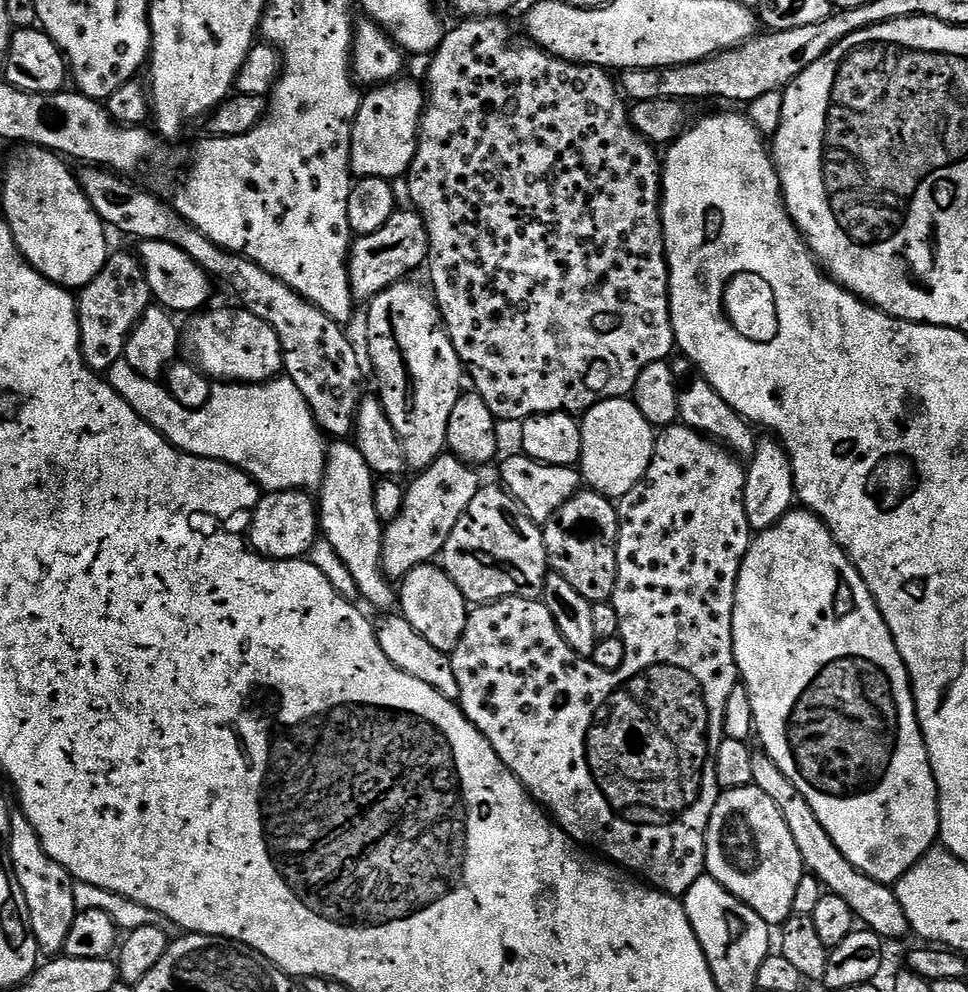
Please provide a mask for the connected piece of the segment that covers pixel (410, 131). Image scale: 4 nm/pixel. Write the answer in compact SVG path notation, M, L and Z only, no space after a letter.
M405 78L373 87L360 101L356 121L352 124L352 174L356 178L382 178L389 182L403 177L412 164L420 139L420 119L424 116L426 92Z

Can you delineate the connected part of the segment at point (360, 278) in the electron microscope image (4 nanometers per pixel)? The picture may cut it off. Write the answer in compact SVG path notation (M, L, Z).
M397 210L374 234L356 236L348 253L348 273L352 286L353 301L371 302L390 286L401 283L415 268L423 269L428 263L428 231L424 219L415 210Z

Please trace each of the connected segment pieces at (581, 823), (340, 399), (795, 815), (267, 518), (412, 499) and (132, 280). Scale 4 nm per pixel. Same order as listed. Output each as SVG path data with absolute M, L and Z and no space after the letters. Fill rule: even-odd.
M669 426L657 435L656 453L652 455L646 474L640 479L638 486L634 486L634 490L630 490L630 494L626 494L618 502L620 540L616 544L616 585L610 603L614 610L618 610L619 637L626 646L626 662L622 662L617 672L606 671L589 657L578 655L562 638L553 615L544 603L539 599L527 600L521 596L508 596L505 600L473 607L468 614L466 630L462 630L462 638L450 654L454 678L458 678L460 709L464 711L465 718L488 739L505 768L520 779L520 783L527 788L528 795L547 809L553 821L577 844L589 849L597 848L592 850L607 858L613 865L635 874L651 887L677 898L683 897L684 893L690 890L690 886L694 886L694 882L698 882L698 878L706 872L706 833L710 814L722 791L718 786L716 759L718 746L726 739L724 711L726 702L730 702L730 694L741 679L734 658L732 637L734 598L740 567L754 539L750 522L746 522L744 509L745 471L745 465L727 448L702 433L695 432L693 428Z
M88 166L79 173L79 182L94 210L105 224L118 226L128 238L137 241L161 240L178 246L198 266L207 270L209 276L217 281L225 280L240 295L247 311L252 312L262 322L266 322L278 334L284 351L283 371L287 379L302 390L302 396L314 414L316 424L329 437L348 438L356 427L356 415L360 402L366 395L364 389L364 368L354 345L348 341L345 329L336 320L331 320L318 306L314 306L302 294L290 290L274 274L262 270L252 260L237 252L227 252L220 248L206 234L196 231L188 221L176 213L171 203L159 200L144 188L131 188L125 177L100 166ZM220 279L220 280L219 280ZM332 435L332 436L331 436Z
M753 751L752 766L754 769L753 785L758 790L762 790L762 794L767 794L774 801L774 806L778 806L782 818L786 818L786 826L790 826L790 835L798 845L798 854L802 854L805 869L811 875L818 877L831 895L842 898L842 902L850 906L857 921L867 931L878 934L884 941L903 941L907 937L906 934L909 935L910 929L906 910L902 910L902 902L898 902L895 891L889 885L862 874L846 859L842 850L834 846L830 834L826 834L822 822L818 822L818 814L810 810L810 802L806 802L806 798L796 793L794 782L790 782L790 778L786 778L786 774L778 770L778 766L764 751Z
M293 490L290 492L270 492L261 495L259 502L257 502L254 511L251 513L250 519L252 519L252 540L250 536L250 544L255 551L259 552L261 556L268 557L269 560L294 560L297 558L304 558L311 553L312 545L316 543L318 539L318 504L315 499L312 500L307 491L304 490Z
M445 454L438 457L429 468L423 469L420 476L408 488L404 496L404 505L400 513L392 520L392 525L384 528L384 545L382 546L382 558L380 564L384 567L384 575L393 581L403 580L410 570L414 570L419 564L426 564L435 561L443 553L446 542L462 514L468 512L470 502L474 502L474 494L478 494L482 487L482 481L475 467L462 462L457 456Z
M123 250L111 253L105 262L105 268L78 292L80 340L84 360L92 371L100 374L112 368L114 362L123 359L129 334L136 328L136 324L142 316L146 314L146 310L153 307L154 304L150 282L146 282L146 270L140 264L140 257L133 253L131 256L129 252Z

